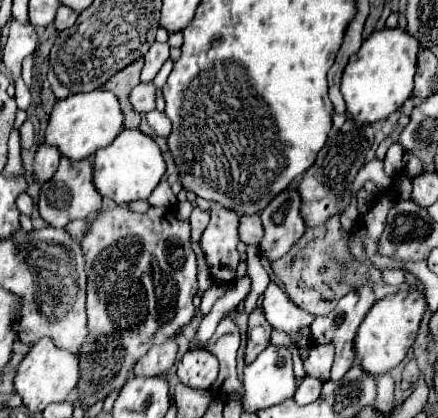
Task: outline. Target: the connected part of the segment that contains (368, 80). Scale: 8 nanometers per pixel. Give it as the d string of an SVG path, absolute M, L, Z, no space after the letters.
M380 29L374 31L360 47L360 51L350 57L342 75L342 95L348 113L356 121L382 121L412 95L412 81L416 75L416 53L418 41L406 29Z

